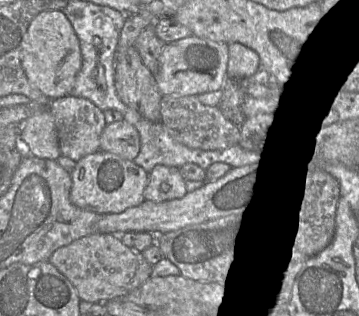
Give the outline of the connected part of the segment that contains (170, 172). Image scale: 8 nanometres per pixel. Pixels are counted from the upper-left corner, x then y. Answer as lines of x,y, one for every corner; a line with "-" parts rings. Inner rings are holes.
157,165
149,173
144,200
156,203
180,199
187,193
179,168

